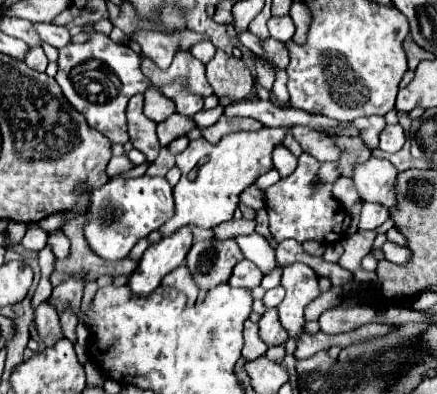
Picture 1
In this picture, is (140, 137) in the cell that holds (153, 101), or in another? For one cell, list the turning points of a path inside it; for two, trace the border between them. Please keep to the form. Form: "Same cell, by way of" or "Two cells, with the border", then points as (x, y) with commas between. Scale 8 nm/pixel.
Two cells, with the border (143, 94), (144, 113), (146, 117), (148, 117), (148, 119), (155, 121), (157, 125)

